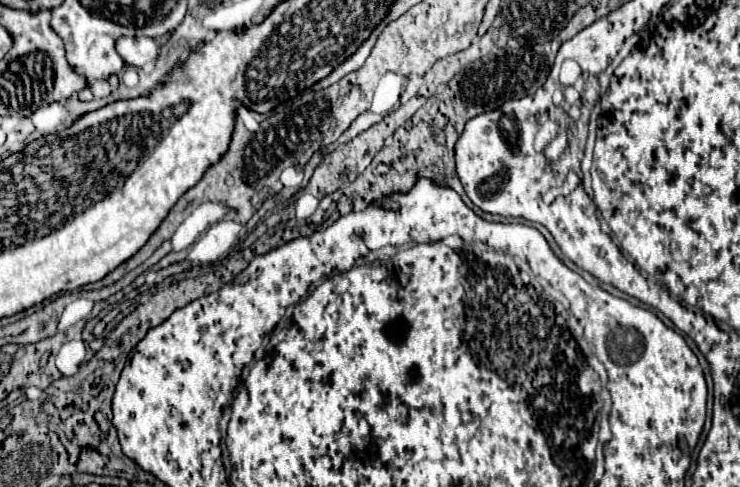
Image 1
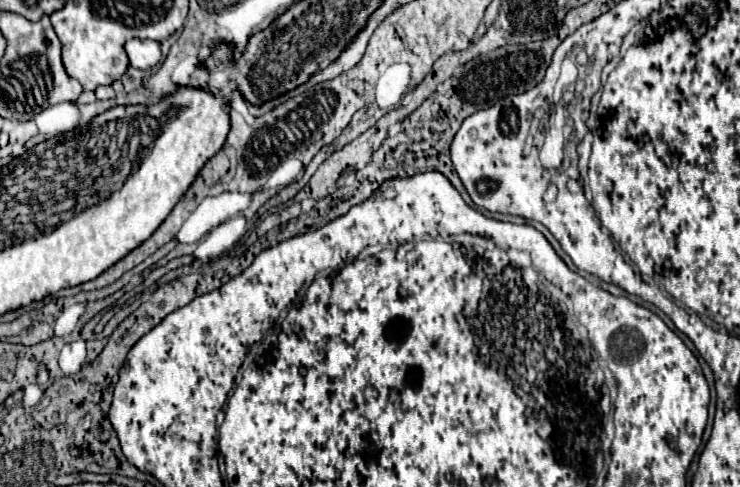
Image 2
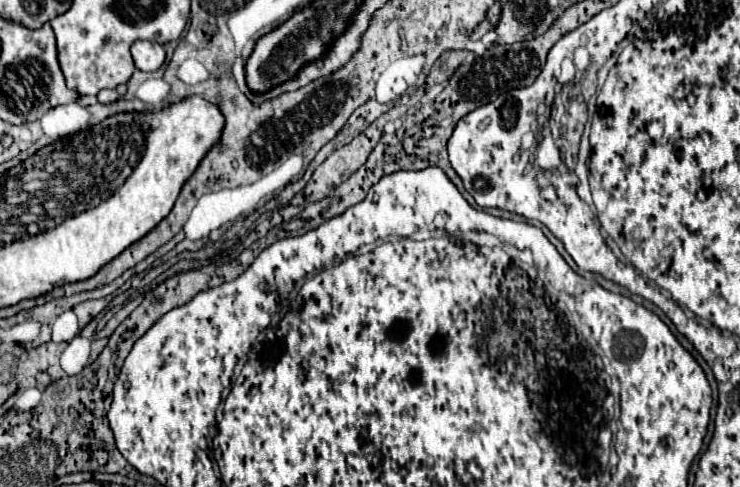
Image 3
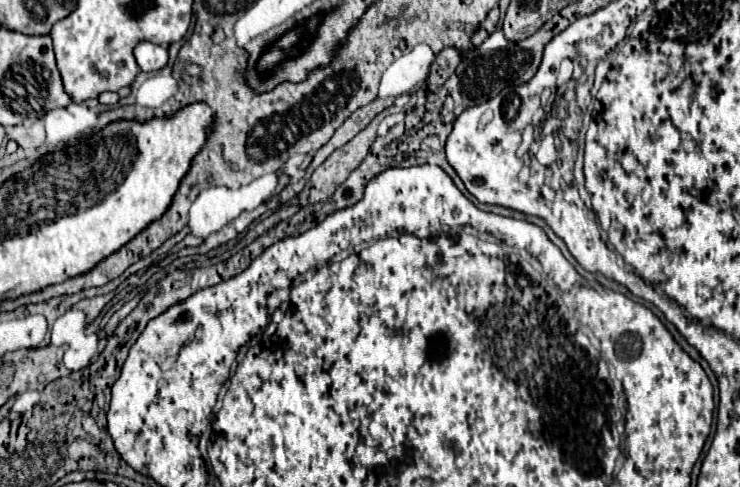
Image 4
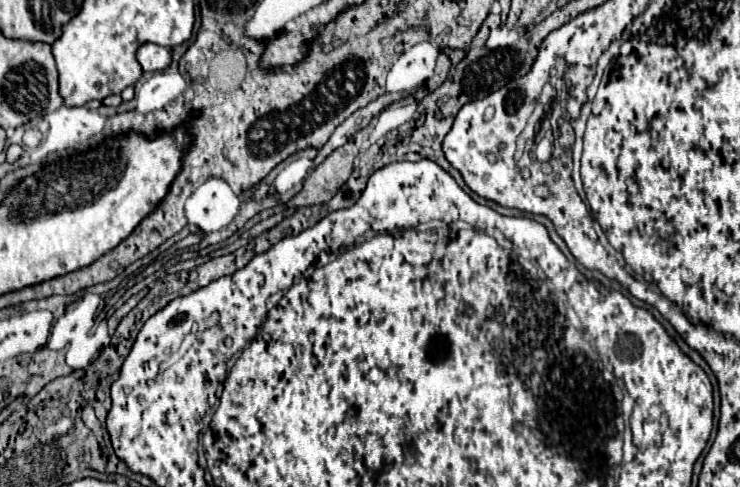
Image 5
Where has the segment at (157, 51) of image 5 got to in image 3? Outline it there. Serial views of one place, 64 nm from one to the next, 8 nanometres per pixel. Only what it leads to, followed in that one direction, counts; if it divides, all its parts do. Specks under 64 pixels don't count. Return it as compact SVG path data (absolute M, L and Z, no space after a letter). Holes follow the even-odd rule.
M136 40L130 50L132 50L134 66L138 70L144 70L144 72L158 70L164 64L164 58L166 58L162 44L148 42L148 40Z

